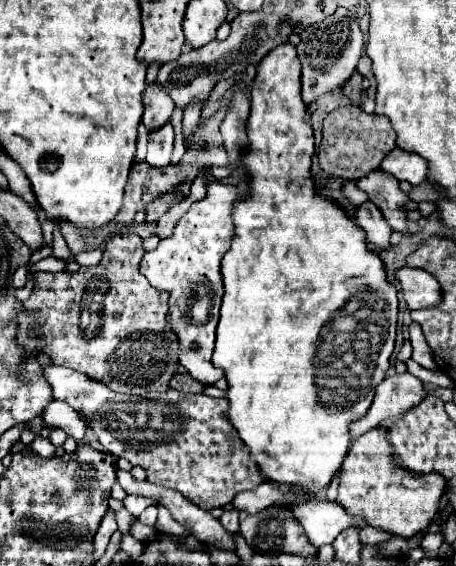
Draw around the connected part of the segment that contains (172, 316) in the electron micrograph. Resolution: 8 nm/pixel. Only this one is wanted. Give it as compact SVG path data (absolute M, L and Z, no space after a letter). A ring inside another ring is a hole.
M210 183L206 197L192 203L188 213L176 223L172 237L162 239L160 245L154 251L148 251L140 261L140 273L148 277L150 285L154 285L156 289L166 289L170 293L168 321L180 341L180 363L194 379L208 385L224 377L224 371L214 367L210 359L214 351L218 311L224 293L220 279L220 261L230 249L234 237L234 225L230 219L232 203L246 193L246 189L234 185ZM200 287L206 291L206 295L200 295Z

